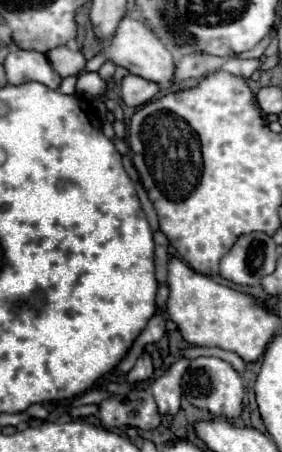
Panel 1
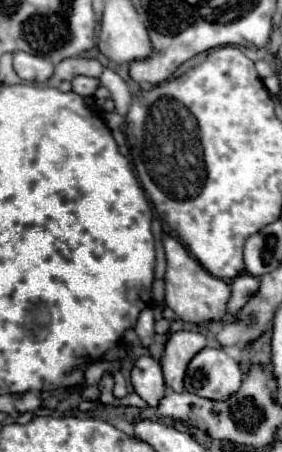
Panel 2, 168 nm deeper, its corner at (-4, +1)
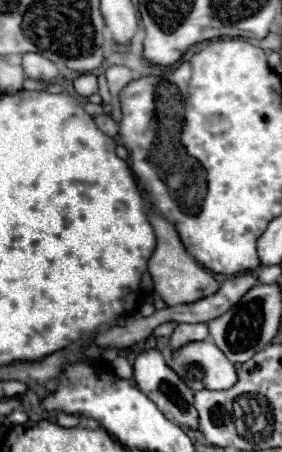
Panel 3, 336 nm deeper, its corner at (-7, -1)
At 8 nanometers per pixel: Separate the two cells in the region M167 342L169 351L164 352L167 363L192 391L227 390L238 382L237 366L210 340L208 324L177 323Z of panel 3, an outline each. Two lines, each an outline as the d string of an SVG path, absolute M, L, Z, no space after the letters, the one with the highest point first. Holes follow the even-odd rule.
M177 323L172 336L167 340L169 342L167 350L179 350L187 344L205 340L210 340L208 324Z
M211 340L190 343L175 351L165 351L164 357L194 392L227 390L238 382L237 366Z

